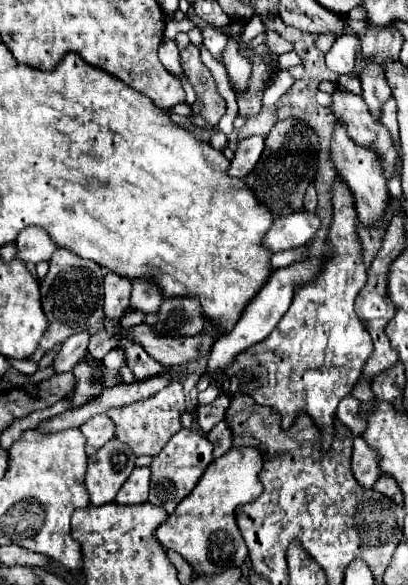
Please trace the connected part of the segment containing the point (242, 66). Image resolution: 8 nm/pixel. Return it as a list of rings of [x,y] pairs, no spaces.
[[[233,25],[231,35],[229,35],[229,45],[227,45],[225,53],[223,53],[223,63],[225,63],[225,69],[227,69],[229,77],[231,77],[231,81],[235,83],[235,87],[245,89],[245,85],[247,85],[247,81],[251,77],[251,63],[249,63],[247,57],[241,57],[239,45],[237,45],[237,41],[239,41],[237,35],[239,35],[239,27]]]

